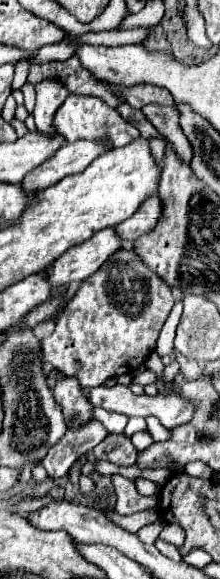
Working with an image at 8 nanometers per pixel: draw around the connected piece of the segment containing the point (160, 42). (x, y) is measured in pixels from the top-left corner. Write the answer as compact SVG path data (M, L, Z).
M160 25L150 27L150 37L146 43L142 43L148 51L170 51L170 43L166 41L166 33Z

